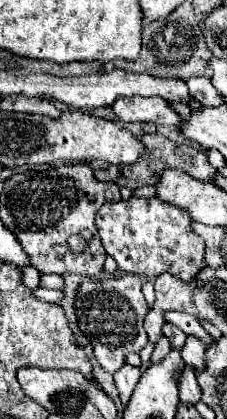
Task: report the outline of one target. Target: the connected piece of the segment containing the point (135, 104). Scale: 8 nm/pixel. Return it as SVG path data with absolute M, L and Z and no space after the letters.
M119 97L111 105L119 121L139 121L139 123L157 123L157 125L179 125L179 115L169 107L161 97Z

